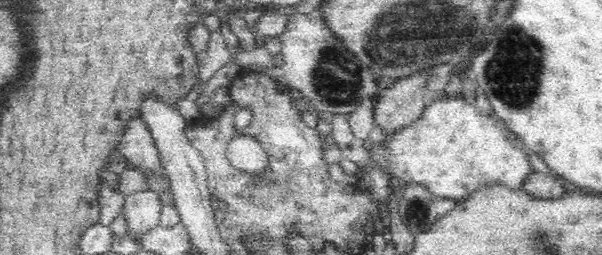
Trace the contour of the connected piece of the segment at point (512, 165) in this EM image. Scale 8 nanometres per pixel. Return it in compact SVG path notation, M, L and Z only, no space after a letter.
M459 96L445 100L435 99L431 105L424 105L421 117L416 119L417 121L412 121L400 130L395 130L395 133L385 136L383 141L376 141L368 149L367 164L374 165L387 178L399 182L402 189L407 184L421 184L431 196L457 202L466 199L475 190L493 184L505 185L511 189L522 188L531 197L539 199L556 198L566 190L557 178L531 169L524 145L511 131L507 133L495 119L481 115L475 105L467 103Z

